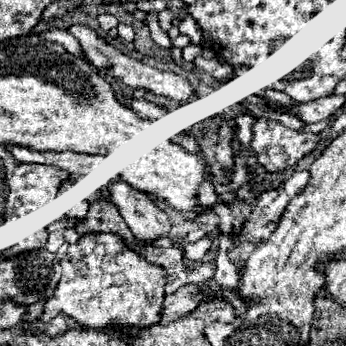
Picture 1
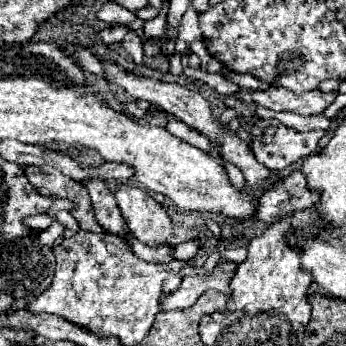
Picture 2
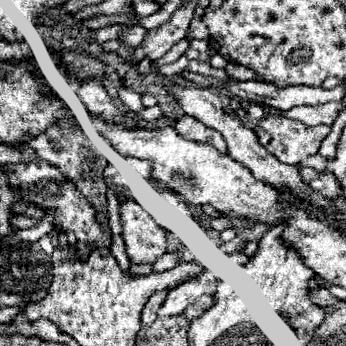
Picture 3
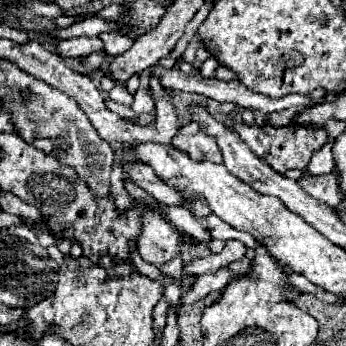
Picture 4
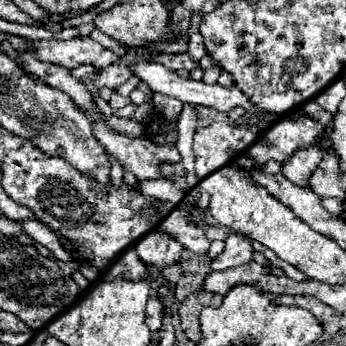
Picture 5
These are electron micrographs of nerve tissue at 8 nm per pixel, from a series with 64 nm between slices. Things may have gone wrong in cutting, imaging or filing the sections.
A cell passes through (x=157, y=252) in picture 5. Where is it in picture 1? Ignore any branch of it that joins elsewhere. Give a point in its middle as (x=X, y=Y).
(x=149, y=224)

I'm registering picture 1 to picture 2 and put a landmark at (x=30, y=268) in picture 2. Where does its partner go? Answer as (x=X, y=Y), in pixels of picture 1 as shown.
(x=36, y=278)

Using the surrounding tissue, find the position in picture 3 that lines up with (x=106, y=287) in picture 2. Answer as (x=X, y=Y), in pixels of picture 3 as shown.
(x=95, y=294)

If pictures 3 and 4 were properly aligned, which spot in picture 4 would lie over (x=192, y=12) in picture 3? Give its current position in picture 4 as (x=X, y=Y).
(x=186, y=16)

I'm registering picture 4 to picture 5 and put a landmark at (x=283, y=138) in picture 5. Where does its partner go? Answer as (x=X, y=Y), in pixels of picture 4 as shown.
(x=297, y=150)

